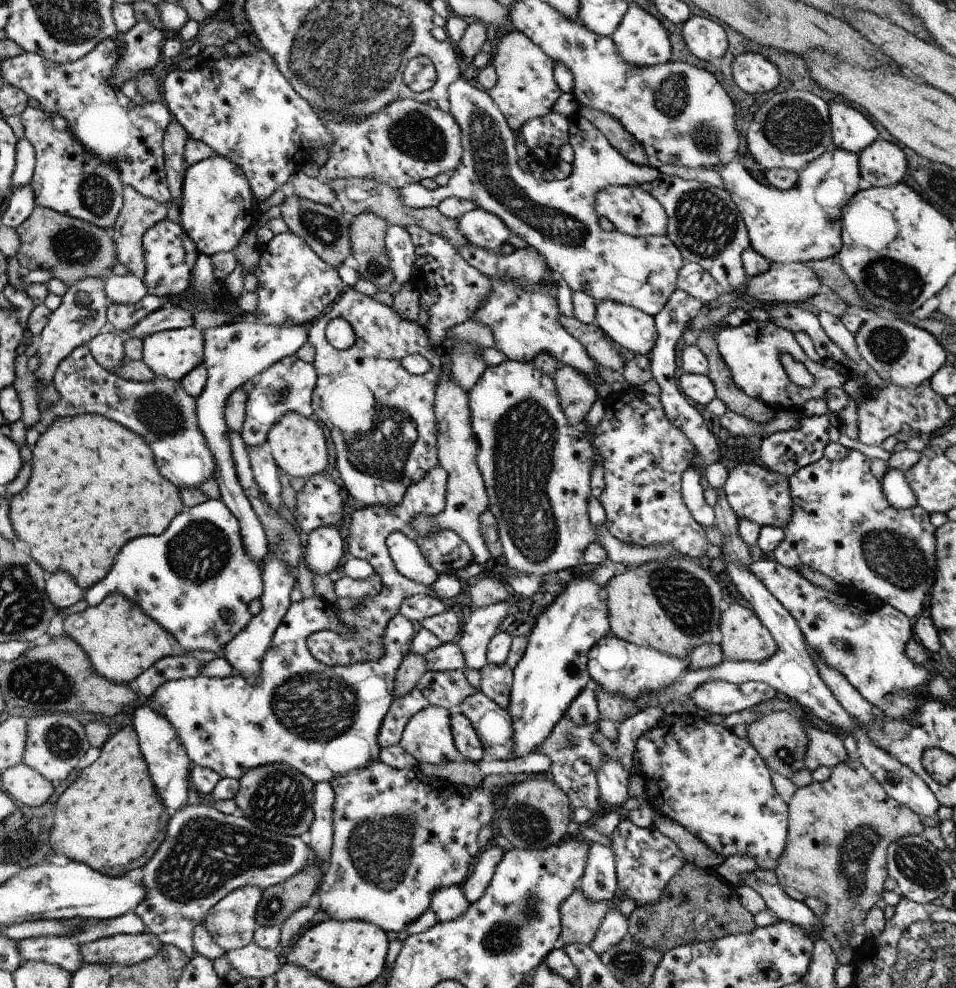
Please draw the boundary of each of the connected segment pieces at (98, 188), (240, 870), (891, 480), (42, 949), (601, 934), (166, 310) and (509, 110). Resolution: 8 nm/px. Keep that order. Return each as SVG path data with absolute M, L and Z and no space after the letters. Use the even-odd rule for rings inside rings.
M26 106L19 117L25 138L32 143L38 159L31 182L35 204L111 231L125 204L123 189L126 186L119 171L89 152L71 130L57 130L51 124L51 116L40 107Z
M188 804L172 815L158 852L143 866L140 880L147 887L147 898L133 912L143 919L148 932L158 936L161 944L172 944L180 948L192 960L197 954L195 946L192 946L196 926L202 925L211 909L227 894L244 886L257 886L264 890L280 884L304 870L311 860L310 846L300 837L258 828L246 815L226 815L213 806Z
M888 468L884 474L880 486L884 491L884 496L888 502L896 508L912 508L918 505L916 502L916 494L912 492L912 487L908 486L905 479L905 472L896 468Z
M39 936L18 941L18 952L23 962L38 961L53 963L70 971L75 972L82 966L82 954L78 950L78 942L72 939L57 936Z
M616 902L611 904L608 914L602 919L602 924L596 932L593 942L590 942L590 948L602 956L606 950L610 950L610 946L620 944L620 940L624 940L628 932L628 920L618 907Z
M169 302L162 308L142 318L130 332L124 332L125 338L138 338L138 340L152 336L154 332L181 329L194 324L193 312L184 310L180 306L172 306Z
M514 29L500 40L491 63L497 73L497 82L487 94L519 140L521 127L528 120L551 113L552 106L563 94L554 79L553 60L522 32Z

